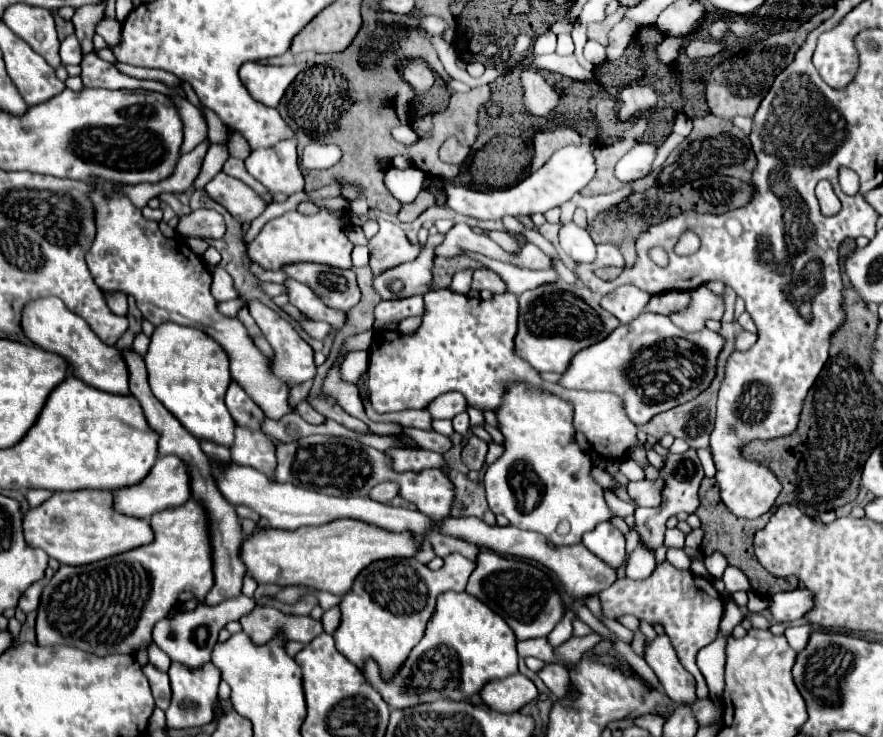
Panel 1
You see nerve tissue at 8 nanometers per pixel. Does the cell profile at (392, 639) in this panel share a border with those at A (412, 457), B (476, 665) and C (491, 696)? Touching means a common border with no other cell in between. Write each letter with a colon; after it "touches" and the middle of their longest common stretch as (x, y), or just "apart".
A: apart
B: touches (417, 642)
C: apart

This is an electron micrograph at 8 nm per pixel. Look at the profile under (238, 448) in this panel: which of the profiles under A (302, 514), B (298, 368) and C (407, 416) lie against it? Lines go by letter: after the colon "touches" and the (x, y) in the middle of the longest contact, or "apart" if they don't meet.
A: touches (251, 467)
B: apart
C: apart

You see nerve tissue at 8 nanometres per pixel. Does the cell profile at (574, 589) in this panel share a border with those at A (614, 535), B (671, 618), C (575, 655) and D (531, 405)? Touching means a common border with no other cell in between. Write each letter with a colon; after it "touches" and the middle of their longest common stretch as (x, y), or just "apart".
A: touches (597, 556)
B: touches (607, 587)
C: apart
D: touches (543, 535)

